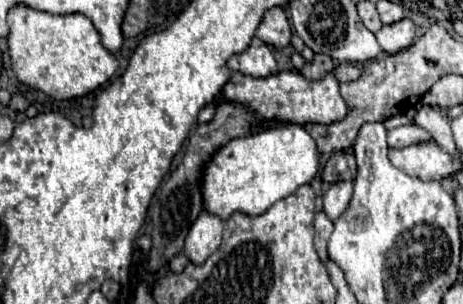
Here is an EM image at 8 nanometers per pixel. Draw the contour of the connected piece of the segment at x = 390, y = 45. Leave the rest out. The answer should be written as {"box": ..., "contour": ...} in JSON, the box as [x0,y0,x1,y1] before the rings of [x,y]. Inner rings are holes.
{"box":[375,18,417,54],"contour":[[[403,18],[395,24],[383,26],[379,32],[375,32],[375,38],[379,40],[381,48],[387,54],[397,54],[397,52],[401,52],[413,44],[415,32],[417,32],[415,22],[411,18]]]}

